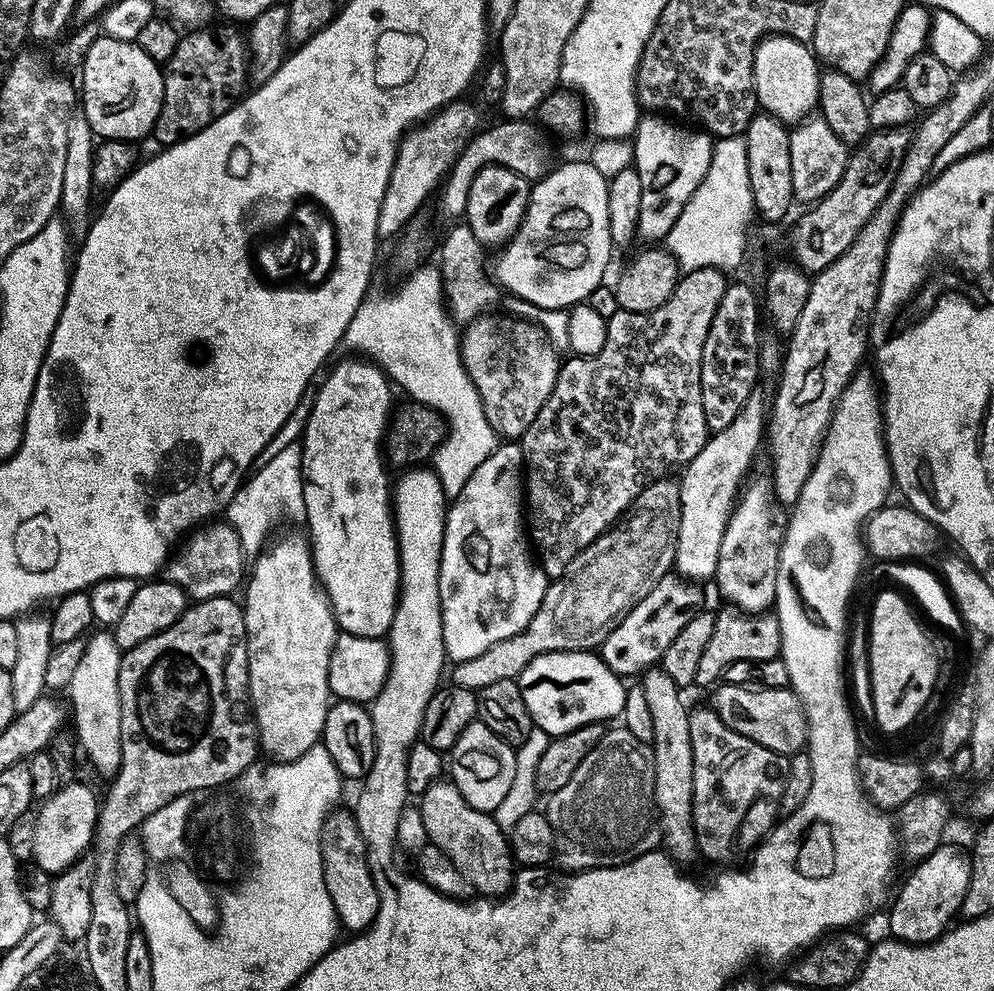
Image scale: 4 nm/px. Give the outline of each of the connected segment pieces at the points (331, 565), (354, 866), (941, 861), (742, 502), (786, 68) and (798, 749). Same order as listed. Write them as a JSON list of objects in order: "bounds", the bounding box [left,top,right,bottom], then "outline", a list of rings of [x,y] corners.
[{"bounds":[302,358,400,640],"outline":[[[364,358],[344,359],[348,360],[342,361],[332,373],[329,371],[323,377],[323,380],[325,379],[324,385],[321,386],[320,393],[312,400],[312,412],[309,414],[308,424],[302,437],[306,525],[308,524],[309,530],[312,531],[310,543],[312,545],[312,561],[316,567],[316,577],[320,579],[324,593],[328,595],[328,601],[332,603],[332,612],[336,616],[337,625],[350,636],[384,640],[391,633],[394,614],[400,601],[400,543],[396,537],[394,488],[391,483],[388,485],[389,469],[386,467],[384,451],[384,441],[394,415],[394,407],[392,408],[394,384],[389,373],[379,363],[369,362]]]},{"bounds":[326,815,380,933],"outline":[[[351,815],[344,816],[336,824],[336,837],[331,837],[330,851],[326,856],[328,889],[336,907],[336,916],[349,933],[367,932],[378,918],[380,895],[376,885],[376,870],[372,867],[372,857],[368,839]]]},{"bounds":[888,846,972,946],"outline":[[[942,846],[904,884],[900,897],[891,905],[888,928],[901,944],[919,946],[934,944],[949,931],[952,919],[960,916],[960,907],[966,898],[966,890],[972,881],[972,861],[956,848]]]},{"bounds":[714,478,790,616],"outline":[[[764,478],[750,484],[743,489],[728,522],[714,584],[720,587],[721,594],[729,600],[727,603],[733,609],[749,616],[758,616],[767,613],[776,602],[780,555],[790,516],[785,505],[776,499],[771,479]]]},{"bounds":[754,36,822,126],"outline":[[[769,36],[756,47],[754,74],[756,97],[767,115],[777,116],[783,124],[795,126],[817,111],[822,68],[815,51],[805,41],[791,40],[788,36]]]},{"bounds":[711,683,808,757],"outline":[[[721,683],[711,693],[711,707],[742,738],[750,738],[758,742],[758,746],[766,746],[766,750],[774,750],[779,756],[794,757],[803,753],[808,747],[808,719],[804,713],[804,703],[796,696],[791,687],[762,688],[742,684]]]}]

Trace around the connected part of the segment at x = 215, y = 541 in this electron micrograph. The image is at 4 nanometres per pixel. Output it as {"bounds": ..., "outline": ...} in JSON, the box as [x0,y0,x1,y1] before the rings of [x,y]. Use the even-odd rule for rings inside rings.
{"bounds":[166,522,246,603],"outline":[[[212,522],[197,529],[166,566],[169,583],[178,585],[191,601],[200,603],[220,596],[233,595],[246,578],[246,557],[241,538],[228,522]]]}

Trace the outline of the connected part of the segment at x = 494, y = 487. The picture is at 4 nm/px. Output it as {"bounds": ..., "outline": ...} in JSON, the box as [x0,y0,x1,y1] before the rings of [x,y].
{"bounds":[440,442,549,665],"outline":[[[504,442],[497,447],[494,454],[490,454],[486,458],[486,462],[482,462],[482,466],[478,466],[478,470],[474,470],[474,478],[470,478],[470,482],[466,482],[466,486],[462,490],[460,496],[455,497],[451,501],[448,509],[448,521],[446,522],[446,538],[444,539],[444,549],[442,550],[442,566],[440,567],[440,589],[442,590],[442,622],[444,623],[444,645],[448,651],[449,661],[453,665],[462,662],[470,662],[474,658],[478,658],[482,654],[486,654],[486,650],[490,650],[490,646],[498,646],[502,642],[514,639],[518,634],[522,634],[526,630],[526,626],[530,626],[530,622],[534,622],[534,618],[538,614],[538,610],[542,606],[542,602],[548,593],[549,578],[540,567],[539,563],[534,559],[533,553],[530,551],[530,540],[526,535],[526,469],[524,466],[524,450],[519,443]]]}

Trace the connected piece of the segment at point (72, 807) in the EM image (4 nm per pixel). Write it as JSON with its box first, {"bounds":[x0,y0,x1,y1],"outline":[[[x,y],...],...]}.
{"bounds":[34,782,101,874],"outline":[[[83,782],[61,787],[43,806],[38,819],[38,847],[34,860],[39,867],[53,874],[59,874],[75,868],[85,859],[84,856],[98,840],[100,831],[101,801]]]}

